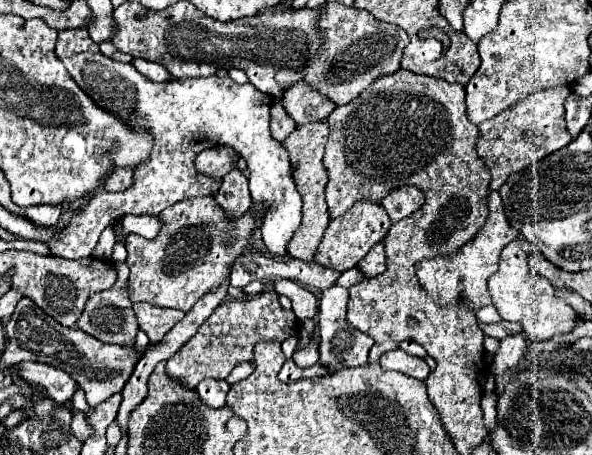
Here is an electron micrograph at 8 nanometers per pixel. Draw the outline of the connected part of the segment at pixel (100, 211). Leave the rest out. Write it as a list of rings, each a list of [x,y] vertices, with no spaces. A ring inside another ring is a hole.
[[[94,16],[82,28],[58,32],[58,60],[66,66],[80,88],[100,106],[116,112],[126,122],[134,120],[134,124],[138,124],[138,118],[142,118],[142,126],[154,134],[156,146],[148,160],[134,168],[132,188],[118,194],[98,192],[90,196],[88,203],[80,208],[80,214],[68,222],[64,232],[56,240],[48,242],[52,256],[72,260],[92,256],[102,230],[114,220],[128,214],[158,216],[166,206],[172,206],[184,198],[218,192],[222,180],[212,180],[194,168],[196,154],[212,146],[232,146],[246,158],[252,200],[272,204],[270,212],[262,218],[262,238],[266,250],[272,256],[286,256],[286,244],[302,222],[302,196],[292,180],[286,148],[270,136],[270,106],[274,98],[258,92],[252,84],[236,84],[230,78],[222,80],[218,76],[168,80],[162,84],[146,80],[146,76],[142,76],[132,64],[116,62],[100,52],[98,44],[88,36],[88,28],[93,21]]]

